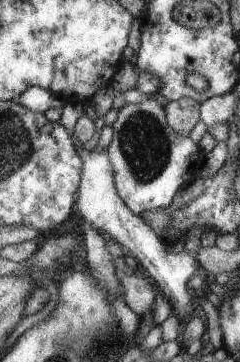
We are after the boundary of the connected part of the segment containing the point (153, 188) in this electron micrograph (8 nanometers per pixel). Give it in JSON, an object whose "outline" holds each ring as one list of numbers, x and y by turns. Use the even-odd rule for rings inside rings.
{"outline":[[152,97,138,104,123,103,112,126,113,139,106,150,113,166,114,184,123,203,140,217,145,211,169,207,177,191,195,179,193,171,206,159,199,143,171,129,164,107]]}

